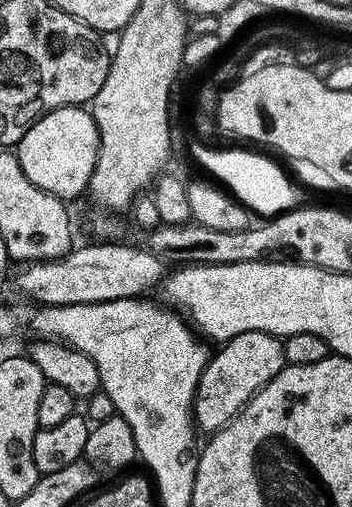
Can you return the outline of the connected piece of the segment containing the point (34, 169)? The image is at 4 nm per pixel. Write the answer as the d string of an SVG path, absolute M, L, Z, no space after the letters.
M67 105L63 109L54 109L52 113L46 113L41 119L34 121L25 131L25 135L19 140L17 146L21 169L25 171L29 183L37 183L37 187L41 187L41 191L49 191L54 197L64 199L79 197L82 193L88 192L98 154L99 132L95 121L86 108L78 105Z

